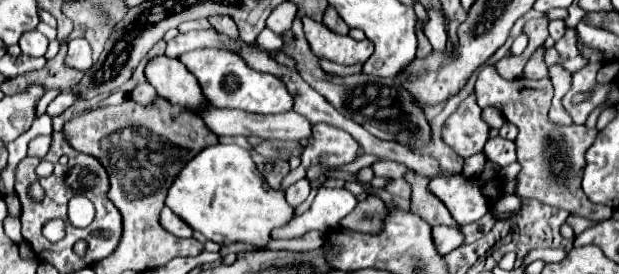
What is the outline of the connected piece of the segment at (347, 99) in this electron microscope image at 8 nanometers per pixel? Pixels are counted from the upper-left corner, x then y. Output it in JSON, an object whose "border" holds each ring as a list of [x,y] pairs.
{"border":[[[299,18],[293,20],[293,40],[285,42],[283,52],[287,52],[289,56],[295,56],[297,64],[299,64],[299,74],[301,78],[313,88],[317,90],[321,96],[325,96],[333,108],[337,108],[339,112],[343,112],[343,116],[355,120],[357,124],[371,124],[383,132],[389,132],[395,136],[395,140],[411,150],[423,150],[427,144],[431,144],[431,128],[427,122],[427,116],[423,112],[423,108],[419,106],[419,102],[403,88],[399,86],[395,80],[387,80],[387,78],[379,78],[379,76],[363,76],[363,74],[353,74],[353,76],[331,76],[325,74],[319,66],[317,56],[311,52],[309,42],[305,38],[303,32],[303,24]]]}

